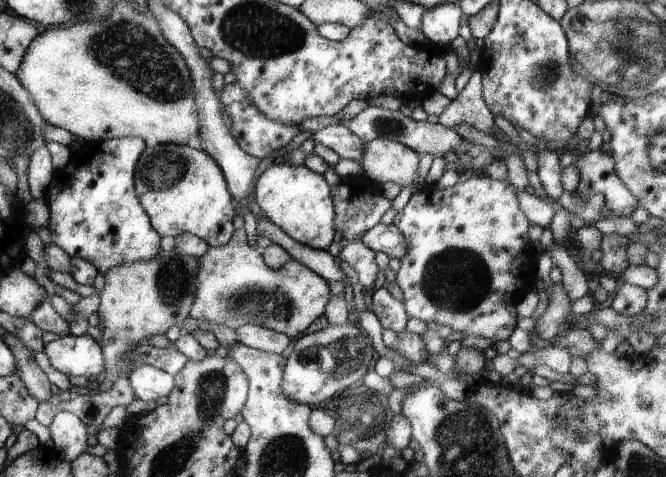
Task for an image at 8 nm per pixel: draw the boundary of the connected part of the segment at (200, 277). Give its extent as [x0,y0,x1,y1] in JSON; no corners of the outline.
[190,229,330,339]

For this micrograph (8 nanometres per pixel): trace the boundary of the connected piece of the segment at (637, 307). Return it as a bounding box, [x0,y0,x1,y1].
[607,281,649,316]

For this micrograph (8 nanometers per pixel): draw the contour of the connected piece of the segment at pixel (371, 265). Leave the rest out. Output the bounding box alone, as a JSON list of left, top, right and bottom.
[339,239,379,292]

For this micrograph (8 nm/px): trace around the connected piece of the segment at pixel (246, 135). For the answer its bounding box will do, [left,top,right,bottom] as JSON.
[221,83,297,159]

